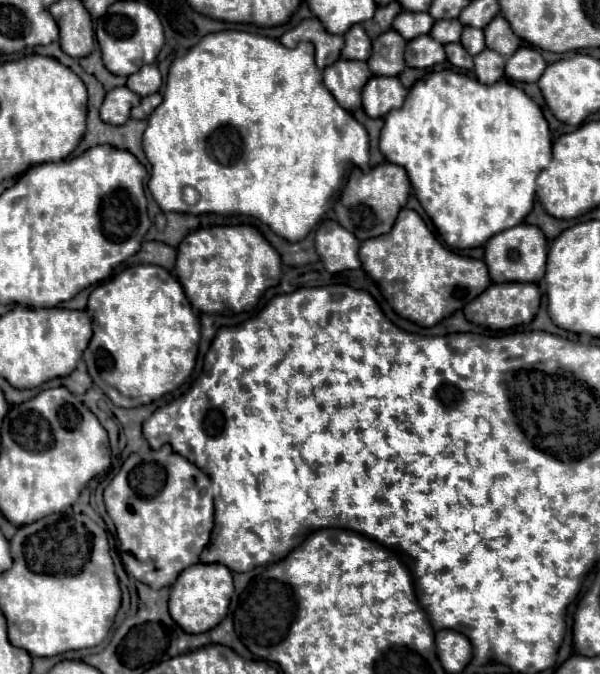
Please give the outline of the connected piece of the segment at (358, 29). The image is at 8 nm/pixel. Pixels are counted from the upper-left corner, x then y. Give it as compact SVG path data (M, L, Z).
M361 25L351 27L351 31L347 31L345 37L345 47L341 51L343 59L359 59L359 61L367 61L369 53L371 53L371 39L367 37L367 33L363 31Z

